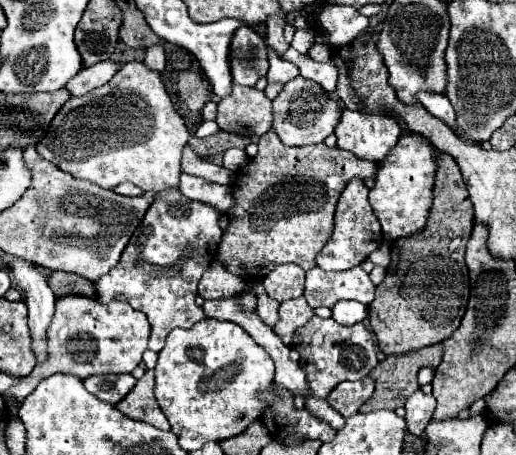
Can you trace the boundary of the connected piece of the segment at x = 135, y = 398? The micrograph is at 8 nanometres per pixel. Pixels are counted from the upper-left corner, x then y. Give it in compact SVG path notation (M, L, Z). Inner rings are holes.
M146 369L144 377L138 379L134 389L116 405L126 417L150 423L162 431L168 431L168 419L154 399L154 371Z

